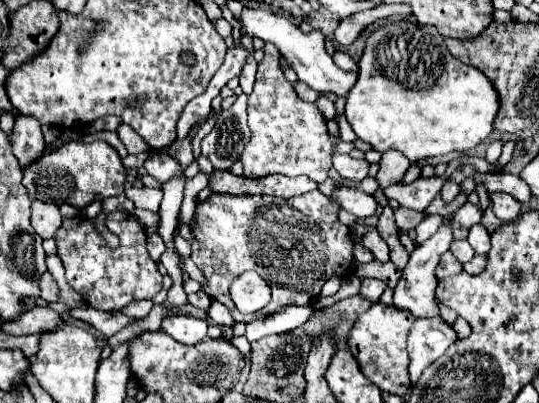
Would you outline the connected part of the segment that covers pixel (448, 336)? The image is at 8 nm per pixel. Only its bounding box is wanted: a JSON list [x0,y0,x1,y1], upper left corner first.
[409,318,457,386]

